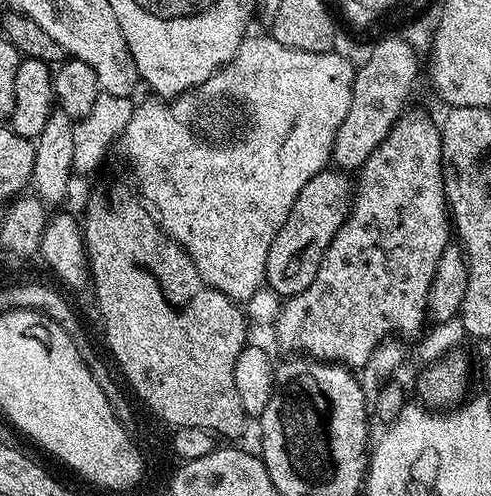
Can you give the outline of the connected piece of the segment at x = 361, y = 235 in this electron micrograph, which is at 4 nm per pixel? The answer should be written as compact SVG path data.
M409 109L398 119L397 124L391 129L391 133L387 133L383 145L379 145L375 149L375 153L371 153L371 157L367 157L365 164L359 168L349 215L343 221L339 233L335 233L329 248L324 255L320 256L317 272L311 285L307 285L307 289L303 289L303 293L288 296L282 302L281 311L277 315L275 324L278 345L283 350L289 351L285 353L296 353L301 357L319 359L326 363L340 363L350 369L360 369L364 367L365 362L371 357L371 353L375 353L375 349L384 339L396 337L402 341L413 338L416 340L426 330L425 306L427 297L431 293L431 281L435 277L435 265L439 265L439 257L443 257L443 249L449 242L451 242L451 216L449 202L445 200L445 165L441 162L441 129L436 122L432 123L423 112Z

